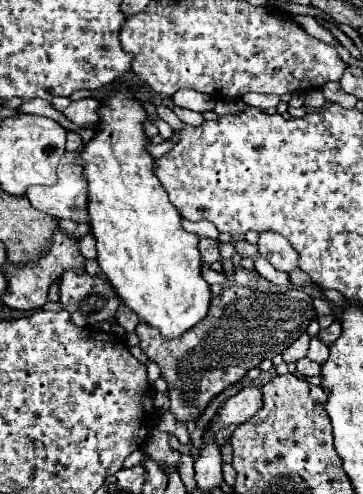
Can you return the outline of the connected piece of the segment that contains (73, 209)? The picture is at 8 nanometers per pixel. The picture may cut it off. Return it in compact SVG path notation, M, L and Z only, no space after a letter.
M65 152L57 174L59 182L55 186L29 186L27 200L35 210L53 218L87 222L87 182L83 168L75 164L75 152Z

